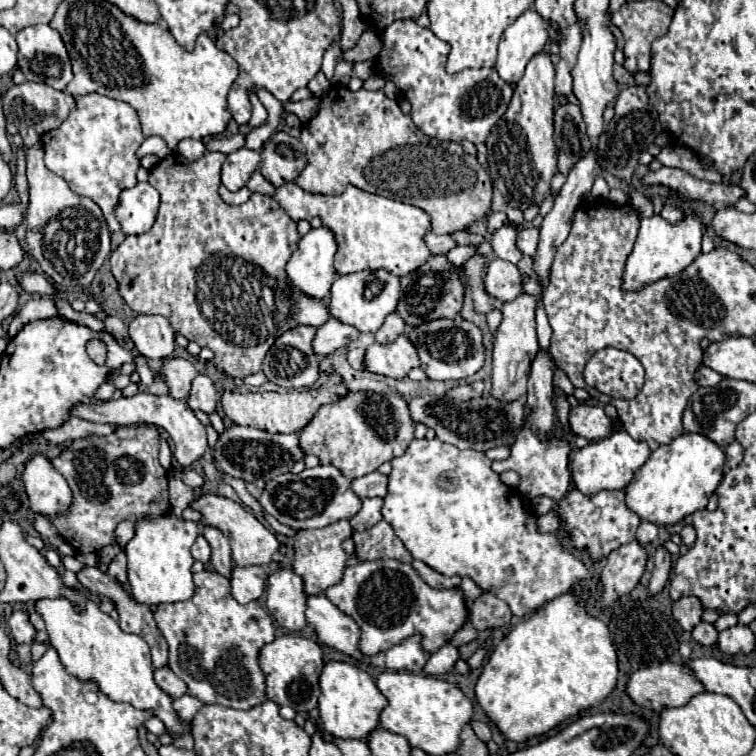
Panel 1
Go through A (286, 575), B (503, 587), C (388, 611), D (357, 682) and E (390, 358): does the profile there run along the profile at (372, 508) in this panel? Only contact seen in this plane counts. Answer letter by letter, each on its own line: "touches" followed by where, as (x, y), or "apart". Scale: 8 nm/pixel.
A: apart
B: touches (380, 509)
C: apart
D: apart
E: apart

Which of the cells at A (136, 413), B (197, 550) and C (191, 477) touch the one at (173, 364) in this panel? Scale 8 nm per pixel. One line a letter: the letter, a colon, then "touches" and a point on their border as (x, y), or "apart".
A: touches (176, 397)
B: apart
C: apart

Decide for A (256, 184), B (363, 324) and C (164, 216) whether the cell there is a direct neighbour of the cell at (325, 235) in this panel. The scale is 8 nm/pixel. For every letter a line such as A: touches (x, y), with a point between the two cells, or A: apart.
A: apart
B: touches (332, 285)
C: touches (290, 279)

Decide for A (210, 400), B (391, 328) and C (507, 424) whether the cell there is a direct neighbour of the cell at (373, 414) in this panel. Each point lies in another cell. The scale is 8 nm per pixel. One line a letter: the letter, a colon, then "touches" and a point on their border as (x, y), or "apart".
A: apart
B: apart
C: touches (409, 410)

